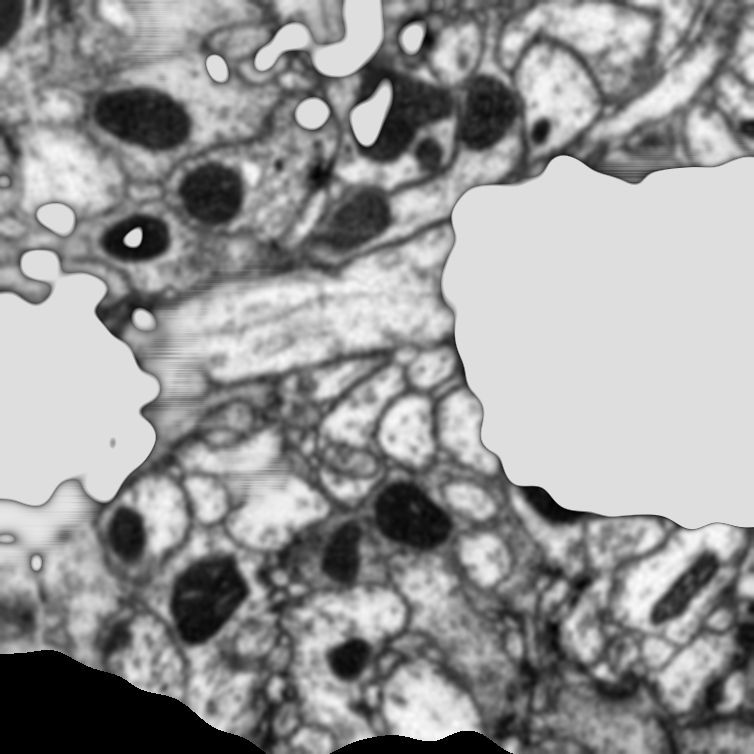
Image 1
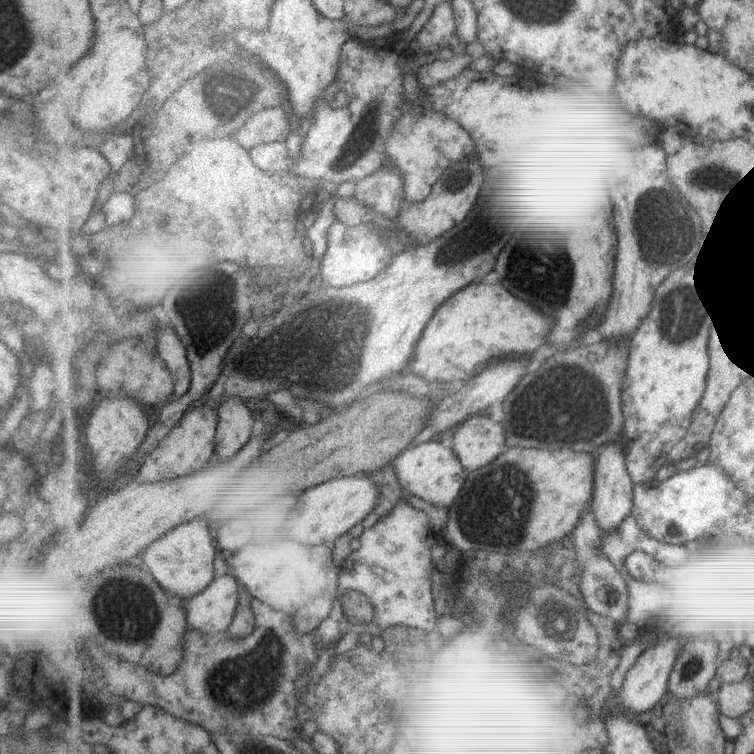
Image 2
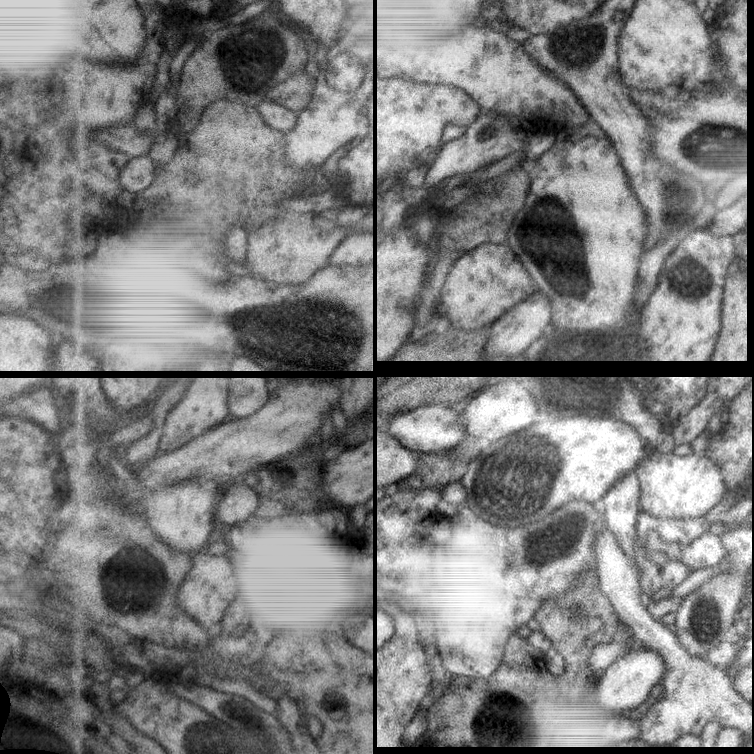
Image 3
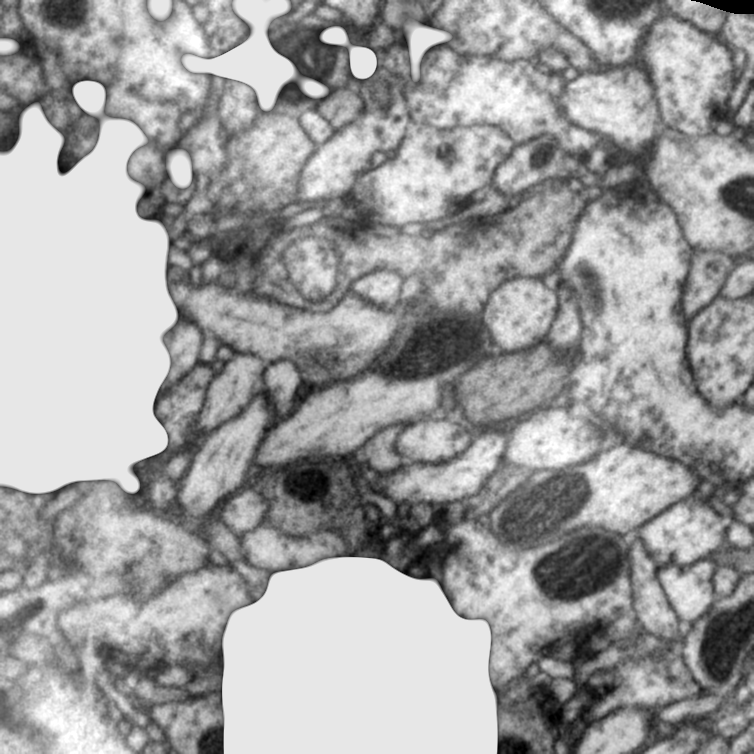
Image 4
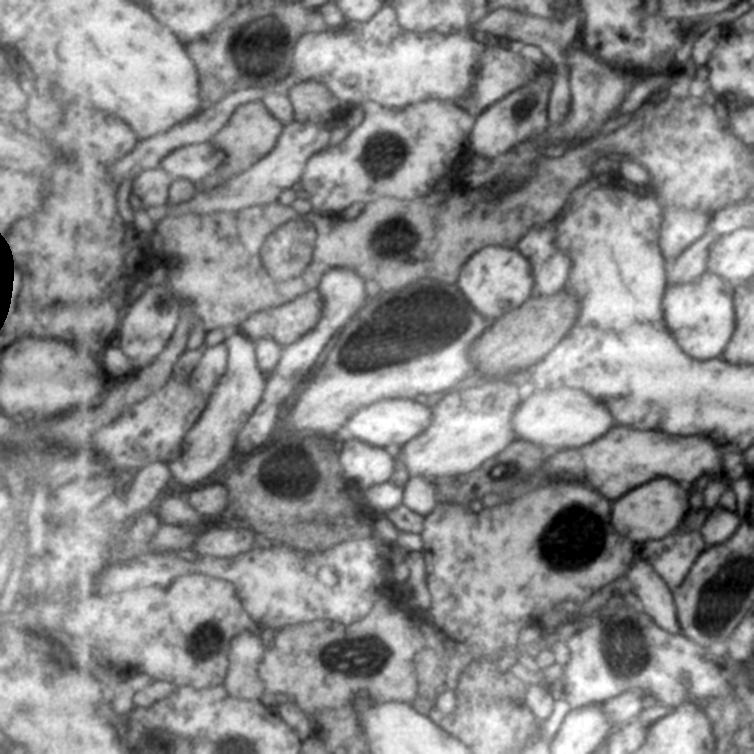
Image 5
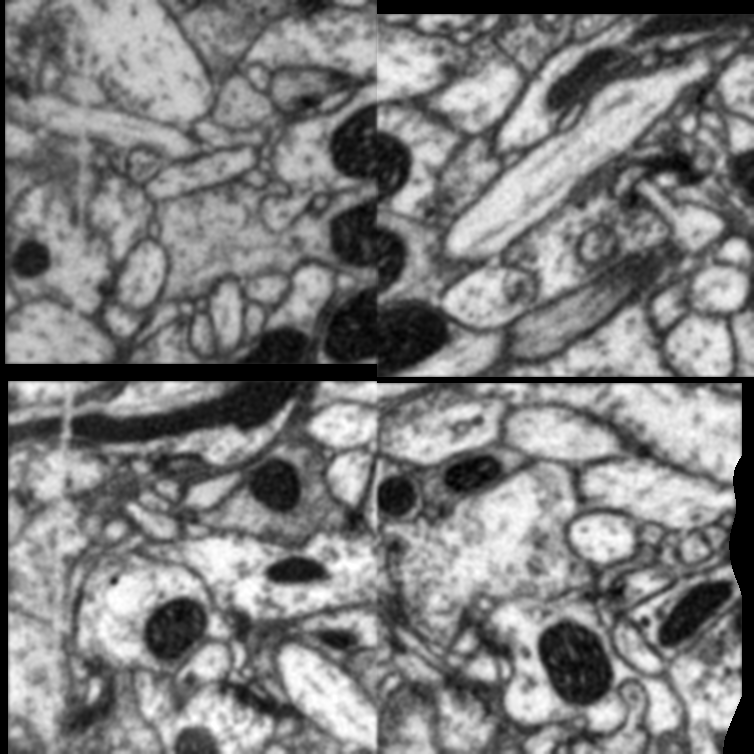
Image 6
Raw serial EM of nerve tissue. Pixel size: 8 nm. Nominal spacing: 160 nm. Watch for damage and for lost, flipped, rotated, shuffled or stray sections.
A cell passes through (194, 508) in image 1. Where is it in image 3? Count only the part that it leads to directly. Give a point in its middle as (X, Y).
(214, 584)

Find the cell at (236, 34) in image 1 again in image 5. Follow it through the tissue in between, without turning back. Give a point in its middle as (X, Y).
(314, 103)

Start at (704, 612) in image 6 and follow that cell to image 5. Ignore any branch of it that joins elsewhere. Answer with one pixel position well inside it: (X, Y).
(723, 587)

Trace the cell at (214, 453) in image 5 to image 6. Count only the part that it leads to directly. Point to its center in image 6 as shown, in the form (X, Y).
(227, 307)

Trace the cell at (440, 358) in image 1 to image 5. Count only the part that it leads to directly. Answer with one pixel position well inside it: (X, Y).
(556, 419)

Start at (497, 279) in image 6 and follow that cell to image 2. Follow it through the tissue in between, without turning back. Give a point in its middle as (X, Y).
(485, 324)

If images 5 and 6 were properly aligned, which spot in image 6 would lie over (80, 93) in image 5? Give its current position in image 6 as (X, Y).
(85, 65)

